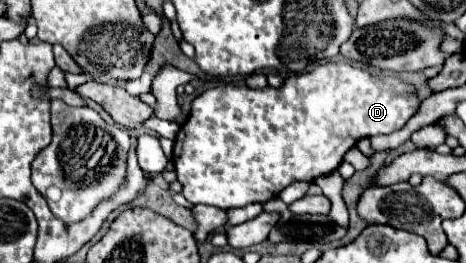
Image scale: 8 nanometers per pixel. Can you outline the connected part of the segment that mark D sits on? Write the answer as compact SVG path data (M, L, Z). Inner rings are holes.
M345 63L317 65L303 75L285 79L283 89L249 89L221 85L207 89L191 101L189 119L181 125L175 147L175 171L183 185L183 195L193 205L213 205L219 209L245 207L249 203L265 203L275 199L281 189L293 181L313 181L339 167L343 153L361 137L393 133L415 115L419 101L415 91L397 77L375 77L363 69Z

